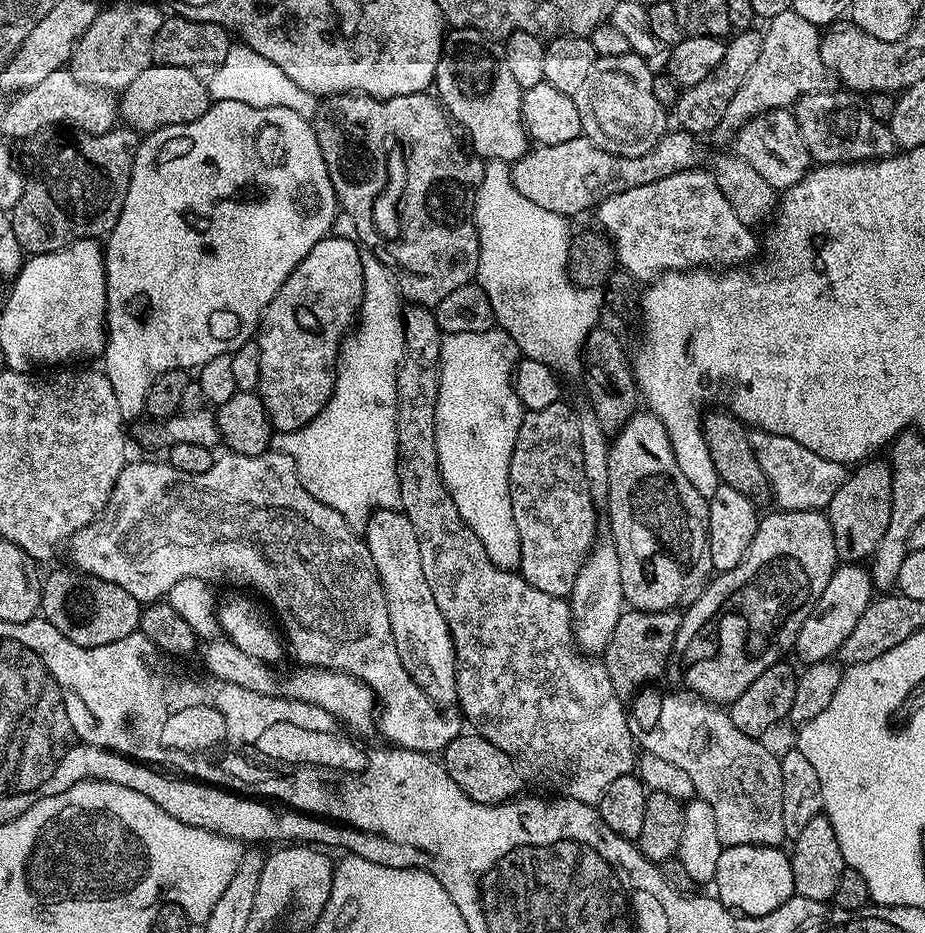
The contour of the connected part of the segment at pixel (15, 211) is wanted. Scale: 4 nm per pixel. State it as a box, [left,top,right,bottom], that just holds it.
[10,126,141,256]

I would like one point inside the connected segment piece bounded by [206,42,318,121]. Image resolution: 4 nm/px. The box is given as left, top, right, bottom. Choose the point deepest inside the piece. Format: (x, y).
(246, 77)

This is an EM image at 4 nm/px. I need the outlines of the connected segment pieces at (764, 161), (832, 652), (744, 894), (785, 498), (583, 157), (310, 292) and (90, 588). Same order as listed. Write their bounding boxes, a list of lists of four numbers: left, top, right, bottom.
[[735,108,810,190],[795,563,873,665],[714,844,795,916],[750,431,850,512],[511,130,701,218],[254,234,366,432],[40,567,141,648]]

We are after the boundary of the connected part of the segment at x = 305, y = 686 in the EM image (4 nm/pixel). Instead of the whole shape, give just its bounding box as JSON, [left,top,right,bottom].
[203,638,378,734]

